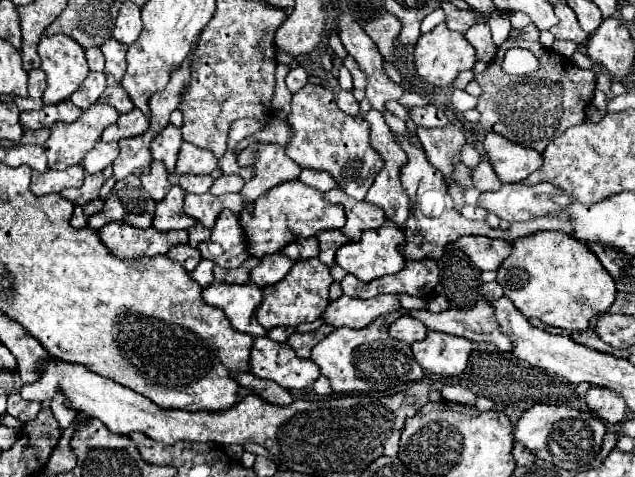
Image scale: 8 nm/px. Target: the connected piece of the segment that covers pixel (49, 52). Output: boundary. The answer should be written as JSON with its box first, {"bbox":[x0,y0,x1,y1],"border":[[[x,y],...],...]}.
{"bbox":[38,35,90,105],"border":[[[44,35],[38,43],[38,53],[48,81],[42,95],[46,105],[66,101],[90,73],[84,49],[68,35]]]}

